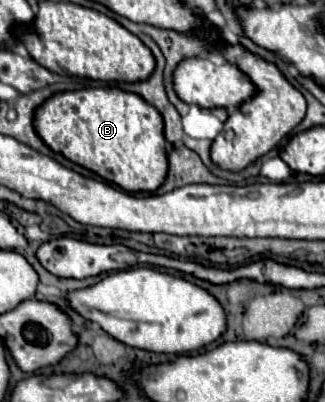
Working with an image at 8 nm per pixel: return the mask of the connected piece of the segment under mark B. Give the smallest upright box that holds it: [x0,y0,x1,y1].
[33,88,167,192]

